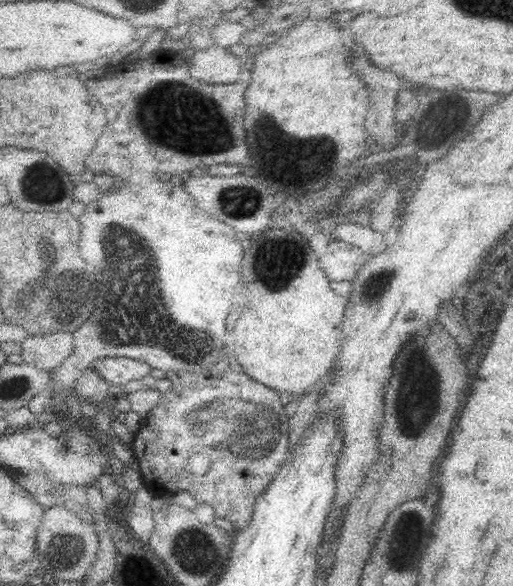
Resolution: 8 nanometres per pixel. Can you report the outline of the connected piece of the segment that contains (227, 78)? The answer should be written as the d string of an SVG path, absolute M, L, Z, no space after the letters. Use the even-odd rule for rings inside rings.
M217 44L199 50L187 61L187 69L193 79L208 85L238 83L243 60L226 52Z

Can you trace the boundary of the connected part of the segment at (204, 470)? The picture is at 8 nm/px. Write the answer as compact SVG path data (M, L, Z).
M222 350L222 356L210 370L209 374L189 374L188 372L172 371L170 374L172 380L172 388L163 394L158 406L149 412L146 418L141 420L139 429L134 434L134 442L130 446L133 452L135 465L139 468L139 474L142 482L150 494L156 497L164 497L166 495L176 495L178 492L184 491L193 494L196 504L212 505L215 510L216 518L226 520L227 509L238 504L241 510L240 524L238 526L247 525L254 514L255 502L265 488L272 482L273 477L279 471L279 468L288 457L288 439L292 424L287 423L287 415L284 414L284 406L280 404L276 391L255 382L250 376L242 371L240 363L234 358L234 352Z

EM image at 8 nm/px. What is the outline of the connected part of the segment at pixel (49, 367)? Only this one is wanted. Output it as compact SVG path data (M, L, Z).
M68 332L28 337L21 343L19 354L22 362L50 373L73 353L72 342L73 334Z

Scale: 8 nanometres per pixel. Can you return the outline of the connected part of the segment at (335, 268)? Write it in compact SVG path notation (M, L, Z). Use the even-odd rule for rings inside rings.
M334 241L328 248L328 254L320 258L320 268L324 270L330 282L352 280L359 268L367 261L367 257L356 245L342 241Z

